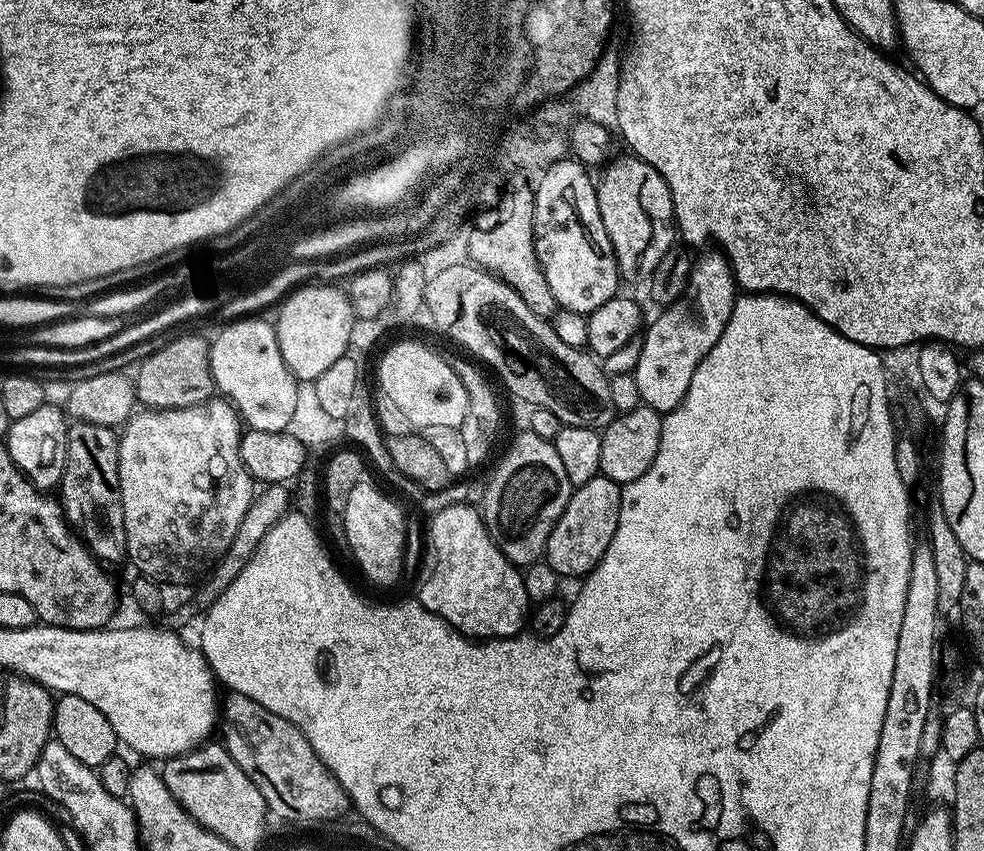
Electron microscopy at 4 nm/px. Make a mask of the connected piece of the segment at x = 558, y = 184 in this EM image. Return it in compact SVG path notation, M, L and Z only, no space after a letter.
M565 158L557 161L556 164L550 165L545 169L539 177L540 185L535 185L535 204L533 206L533 238L536 246L536 257L540 263L540 269L544 272L546 282L550 286L550 290L554 290L554 298L557 305L566 312L582 312L590 313L598 310L598 306L602 306L606 302L610 302L613 296L617 295L619 284L622 284L620 269L616 267L616 255L612 249L610 238L606 234L606 226L602 226L602 214L598 214L598 198L596 197L596 184L594 180L588 177L589 169L579 162L576 158Z

